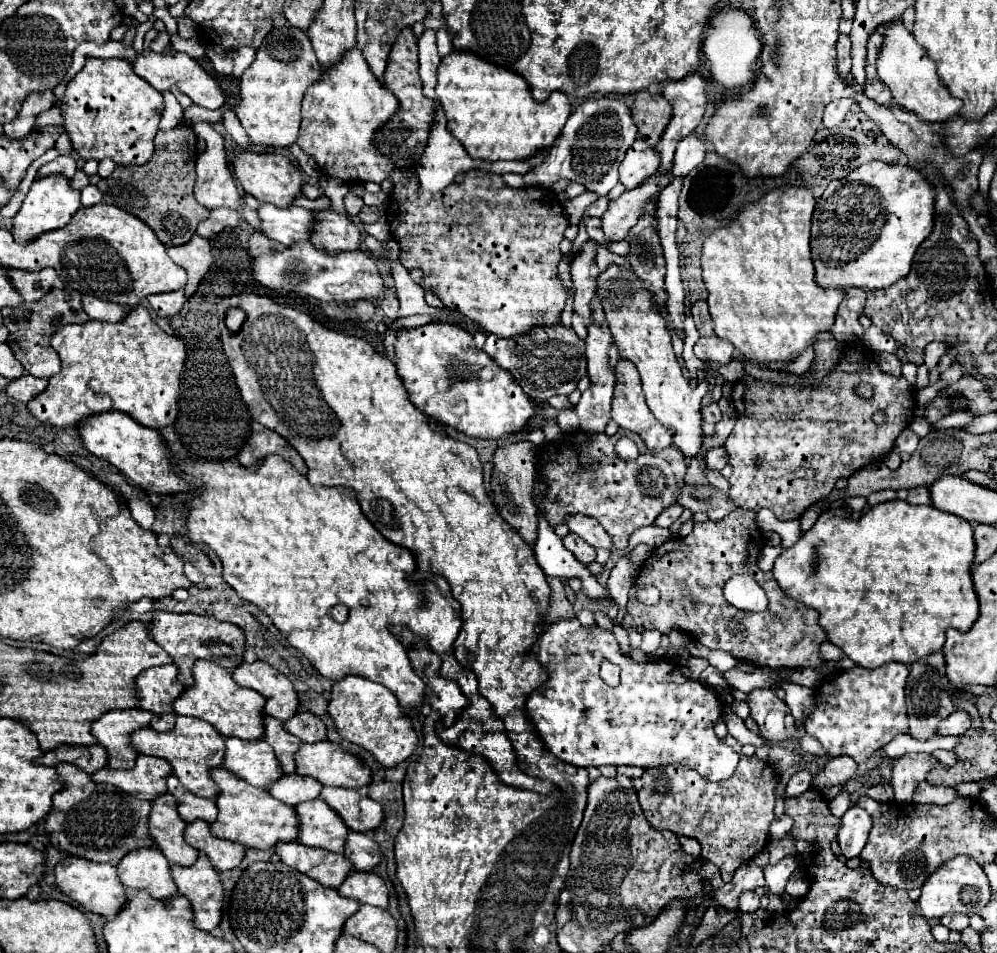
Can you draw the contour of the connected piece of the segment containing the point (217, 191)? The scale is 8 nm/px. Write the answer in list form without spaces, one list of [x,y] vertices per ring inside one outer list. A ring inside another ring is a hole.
[[[194,123],[192,125],[194,133],[198,137],[206,137],[206,151],[196,159],[196,173],[198,173],[198,179],[196,179],[196,185],[194,185],[194,197],[200,205],[204,205],[206,209],[216,209],[216,207],[228,207],[228,209],[240,209],[240,205],[244,203],[242,195],[238,193],[238,187],[236,187],[236,181],[230,173],[230,167],[228,167],[228,155],[224,151],[224,137],[220,133],[216,133],[212,129],[210,123]]]

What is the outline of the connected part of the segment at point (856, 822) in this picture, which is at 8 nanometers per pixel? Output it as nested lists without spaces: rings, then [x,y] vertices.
[[[852,805],[840,819],[840,829],[836,835],[836,841],[840,845],[840,851],[846,859],[858,857],[864,849],[870,833],[870,815],[860,809],[858,805]]]

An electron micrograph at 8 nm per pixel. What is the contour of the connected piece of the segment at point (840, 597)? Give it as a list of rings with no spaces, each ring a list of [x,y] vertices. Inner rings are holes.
[[[894,499],[894,501],[878,503],[874,507],[864,509],[860,519],[852,519],[852,515],[848,511],[844,511],[844,509],[838,511],[838,507],[832,507],[826,513],[822,513],[822,517],[816,521],[816,525],[810,531],[806,531],[806,535],[802,535],[796,545],[792,545],[790,549],[784,549],[780,553],[780,557],[774,561],[772,573],[788,597],[802,601],[820,613],[818,625],[826,631],[828,641],[832,645],[840,647],[844,651],[844,655],[850,657],[856,665],[866,667],[866,669],[874,669],[878,665],[884,665],[886,661],[898,661],[898,663],[910,665],[910,661],[920,661],[920,659],[928,657],[930,653],[940,651],[944,645],[944,633],[948,627],[954,627],[958,631],[968,631],[972,627],[972,623],[978,619],[980,607],[978,607],[978,597],[974,593],[972,575],[970,575],[970,567],[972,567],[972,559],[974,559],[974,539],[972,537],[974,537],[974,533],[972,533],[972,525],[968,521],[962,521],[960,517],[954,517],[950,513],[942,513],[940,509],[934,509],[932,505],[928,505],[928,507],[926,505],[908,505],[906,501]]]

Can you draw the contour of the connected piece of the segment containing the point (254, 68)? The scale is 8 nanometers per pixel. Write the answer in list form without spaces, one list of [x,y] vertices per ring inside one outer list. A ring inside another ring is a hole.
[[[296,27],[272,29],[256,51],[254,63],[240,77],[240,103],[233,110],[258,147],[288,147],[300,129],[300,103],[304,91],[318,81],[322,67],[314,57],[310,37]]]

